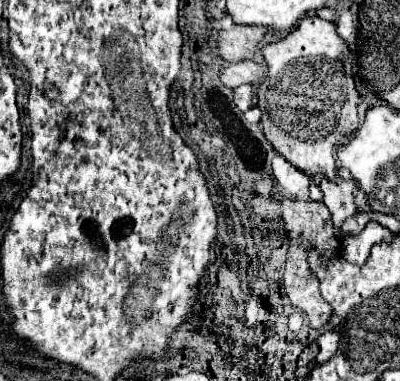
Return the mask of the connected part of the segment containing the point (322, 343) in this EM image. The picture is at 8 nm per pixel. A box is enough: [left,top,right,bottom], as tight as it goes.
[316,330,340,364]

